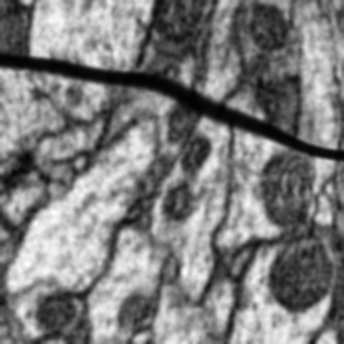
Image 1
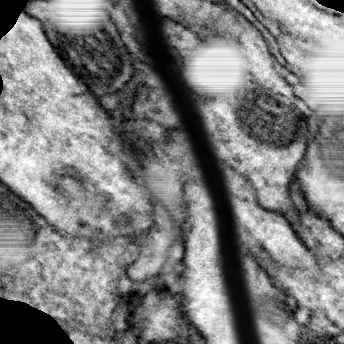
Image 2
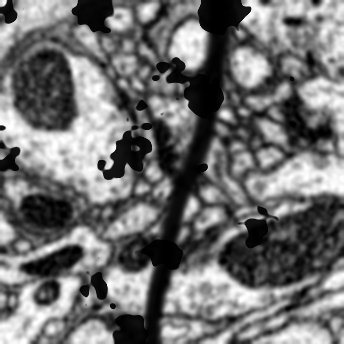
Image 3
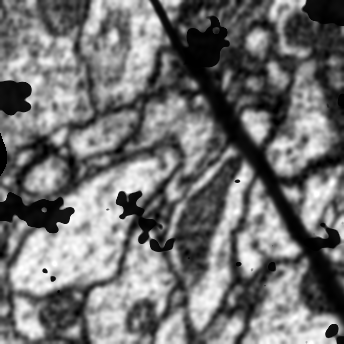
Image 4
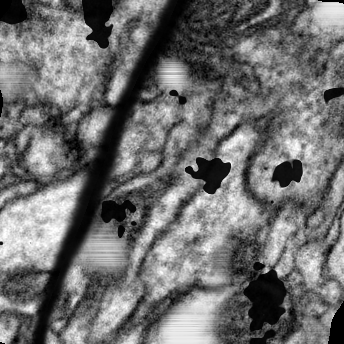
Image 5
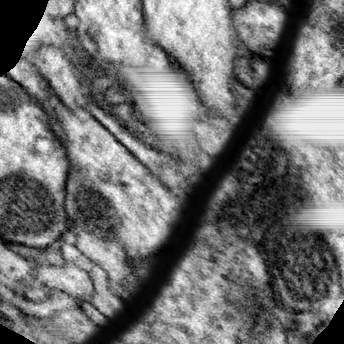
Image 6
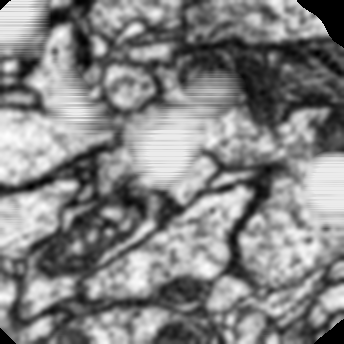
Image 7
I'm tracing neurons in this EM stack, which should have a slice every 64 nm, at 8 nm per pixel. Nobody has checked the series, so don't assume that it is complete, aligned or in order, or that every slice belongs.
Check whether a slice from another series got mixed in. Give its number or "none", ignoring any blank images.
3

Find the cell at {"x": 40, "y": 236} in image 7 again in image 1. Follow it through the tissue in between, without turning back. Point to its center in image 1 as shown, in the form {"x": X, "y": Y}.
{"x": 124, "y": 301}

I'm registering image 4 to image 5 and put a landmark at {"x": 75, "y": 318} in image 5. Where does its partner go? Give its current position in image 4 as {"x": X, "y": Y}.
{"x": 161, "y": 328}

